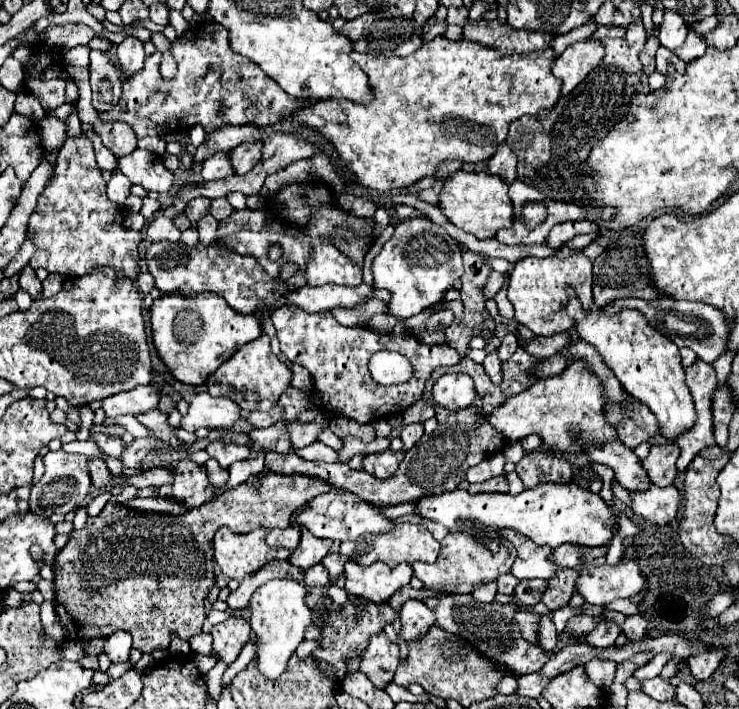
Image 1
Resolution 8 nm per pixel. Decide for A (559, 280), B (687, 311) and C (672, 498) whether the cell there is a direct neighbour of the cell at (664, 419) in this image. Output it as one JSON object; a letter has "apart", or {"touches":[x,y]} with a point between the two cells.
{"A":{"touches":[579,303]},"B":{"touches":[646,322]},"C":"apart"}

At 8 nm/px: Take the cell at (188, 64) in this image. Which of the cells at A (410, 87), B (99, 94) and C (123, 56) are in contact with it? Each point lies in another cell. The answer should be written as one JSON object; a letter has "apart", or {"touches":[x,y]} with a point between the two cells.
{"A":{"touches":[293,112]},"B":{"touches":[118,99]},"C":{"touches":[138,71]}}

